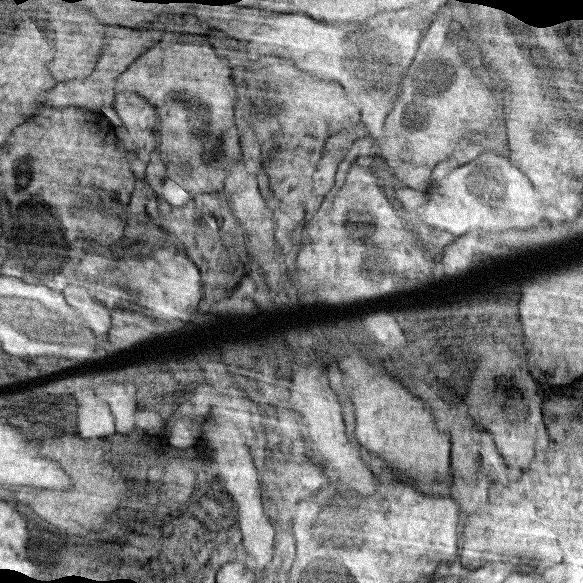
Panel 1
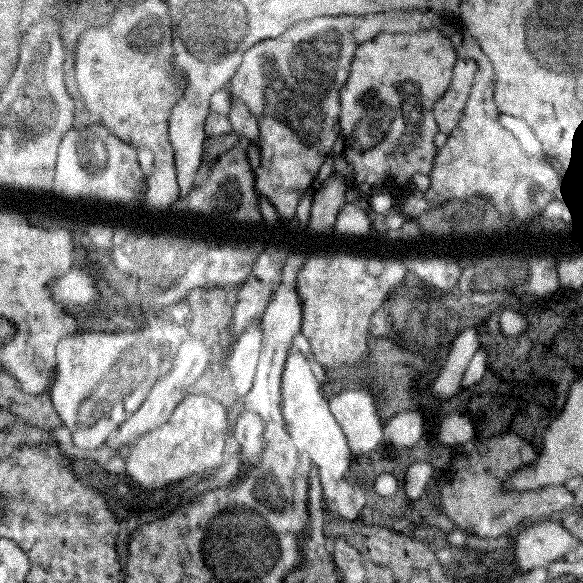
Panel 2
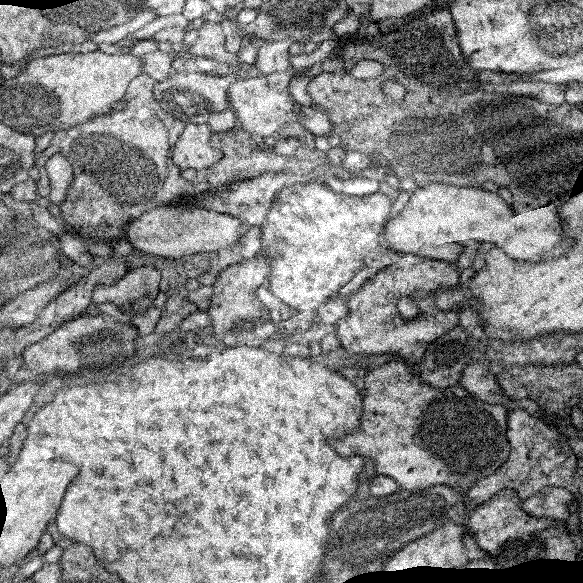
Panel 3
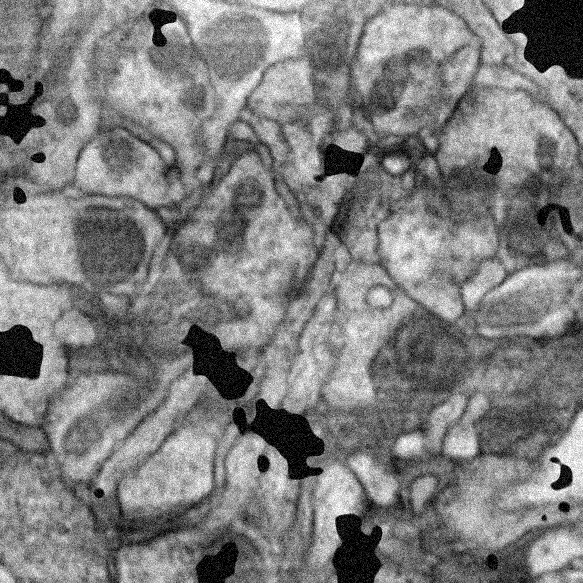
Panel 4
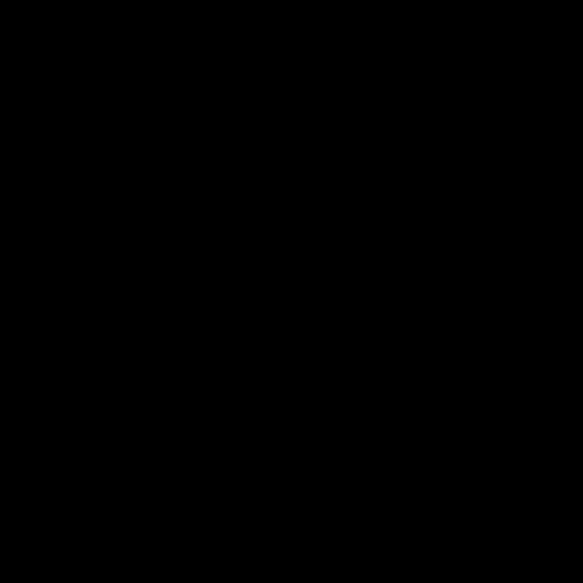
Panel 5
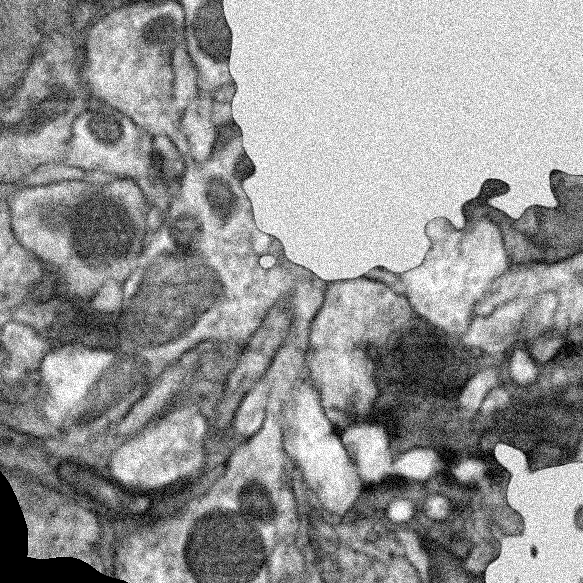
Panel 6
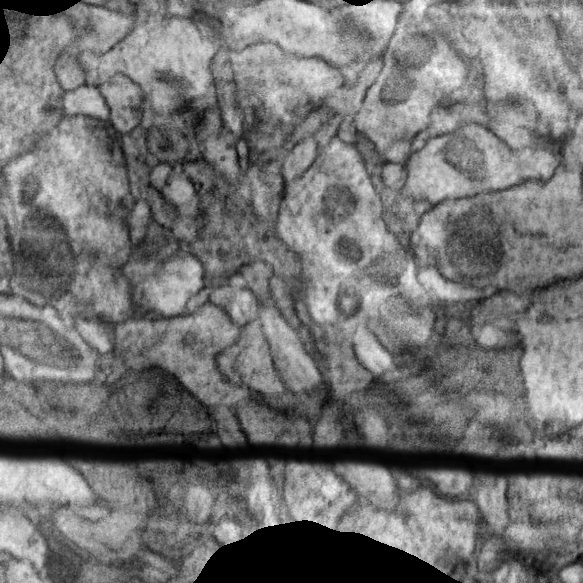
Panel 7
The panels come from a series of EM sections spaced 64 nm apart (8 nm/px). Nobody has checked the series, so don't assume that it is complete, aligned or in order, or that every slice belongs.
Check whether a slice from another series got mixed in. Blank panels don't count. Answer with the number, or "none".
3

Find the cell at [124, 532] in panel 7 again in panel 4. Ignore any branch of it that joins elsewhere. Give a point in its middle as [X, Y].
[468, 506]

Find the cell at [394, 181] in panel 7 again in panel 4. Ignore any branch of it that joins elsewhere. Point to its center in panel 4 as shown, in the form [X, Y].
[235, 44]

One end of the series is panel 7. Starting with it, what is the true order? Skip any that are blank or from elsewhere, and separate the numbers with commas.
7, 1, 4, 2, 6

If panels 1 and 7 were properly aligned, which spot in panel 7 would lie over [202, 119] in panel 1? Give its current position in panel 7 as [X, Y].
[185, 97]

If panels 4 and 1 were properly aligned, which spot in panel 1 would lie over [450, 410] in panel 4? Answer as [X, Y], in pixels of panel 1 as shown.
[107, 391]

